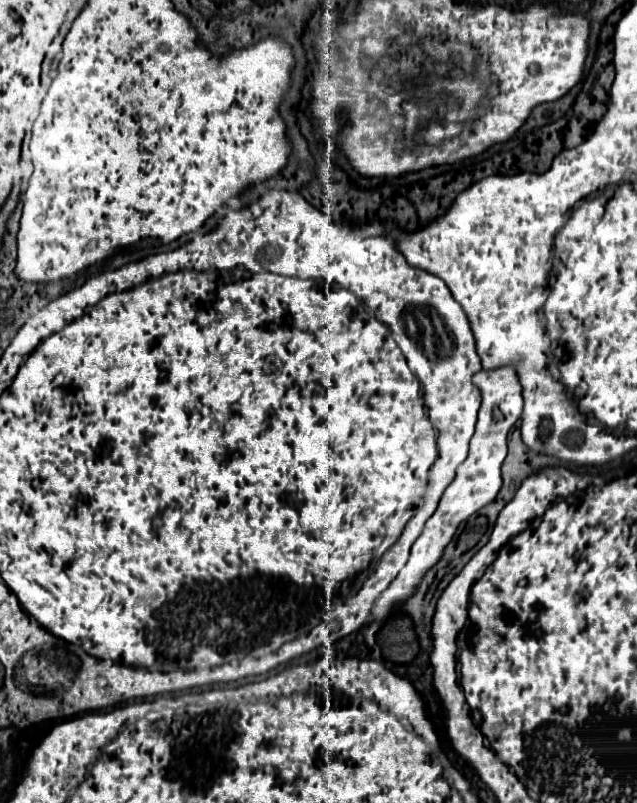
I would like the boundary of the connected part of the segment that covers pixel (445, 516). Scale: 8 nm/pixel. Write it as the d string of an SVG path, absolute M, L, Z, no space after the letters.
M503 366L503 368L495 368L495 370L481 370L479 374L475 374L475 384L479 386L479 390L483 394L483 404L479 410L475 434L471 438L469 456L457 468L455 480L447 486L437 510L425 522L421 536L413 542L407 566L401 570L401 574L395 578L395 582L381 594L379 602L375 602L375 610L371 614L373 620L387 616L397 602L409 600L413 588L419 584L419 580L425 576L425 572L441 558L445 546L453 540L457 526L463 520L467 520L471 514L475 514L479 508L493 502L499 488L501 488L501 464L507 456L507 434L521 416L521 410L523 410L521 390L523 388L519 384L519 376L513 366Z

